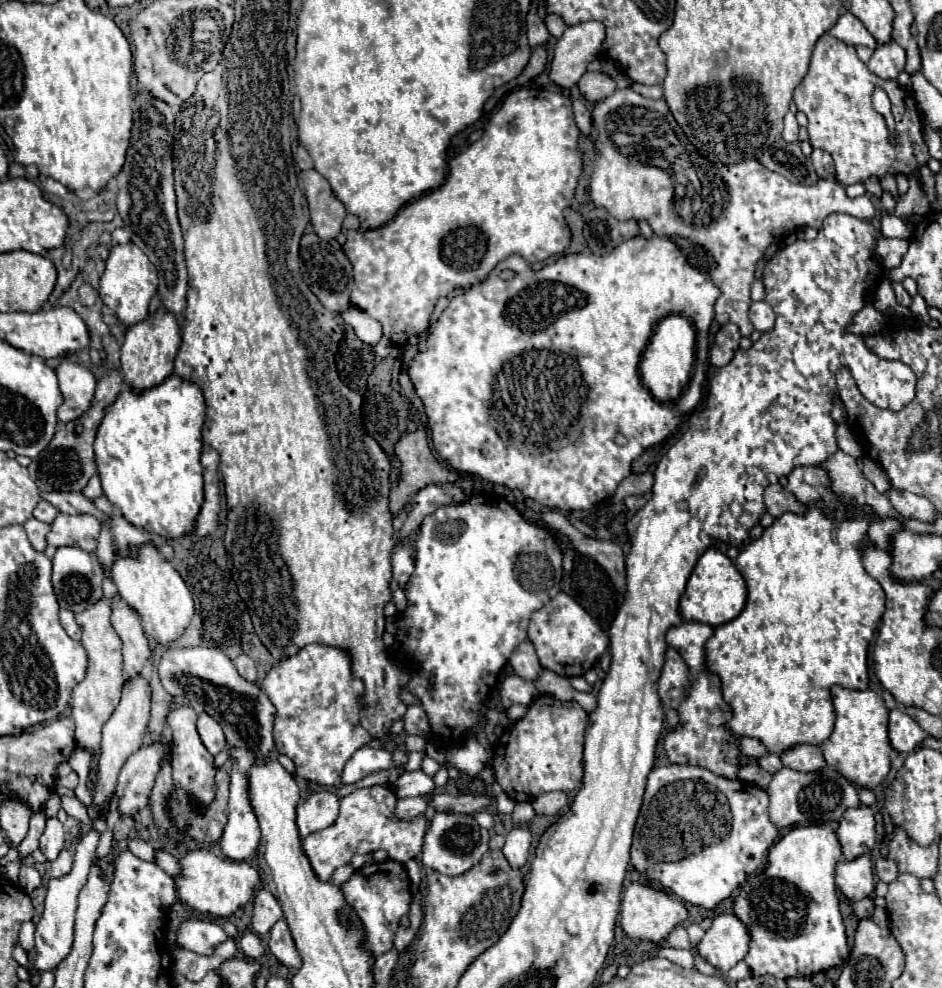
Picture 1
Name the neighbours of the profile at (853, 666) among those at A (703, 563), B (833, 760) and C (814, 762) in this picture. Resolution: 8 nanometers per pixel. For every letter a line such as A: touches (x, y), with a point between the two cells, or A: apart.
A: touches (746, 595)
B: touches (833, 704)
C: touches (799, 745)

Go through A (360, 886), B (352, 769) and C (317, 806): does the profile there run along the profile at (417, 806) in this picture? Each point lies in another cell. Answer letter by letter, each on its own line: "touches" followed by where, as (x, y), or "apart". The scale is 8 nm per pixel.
A: apart
B: apart
C: apart

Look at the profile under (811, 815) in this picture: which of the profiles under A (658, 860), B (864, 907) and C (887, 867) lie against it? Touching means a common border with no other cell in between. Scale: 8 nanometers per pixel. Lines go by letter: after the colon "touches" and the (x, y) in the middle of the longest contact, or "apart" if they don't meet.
A: touches (768, 811)
B: apart
C: apart

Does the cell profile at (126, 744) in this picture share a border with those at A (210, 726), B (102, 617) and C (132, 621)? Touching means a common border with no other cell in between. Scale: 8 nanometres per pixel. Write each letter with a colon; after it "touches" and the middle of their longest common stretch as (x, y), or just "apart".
A: apart
B: touches (109, 717)
C: touches (134, 677)

